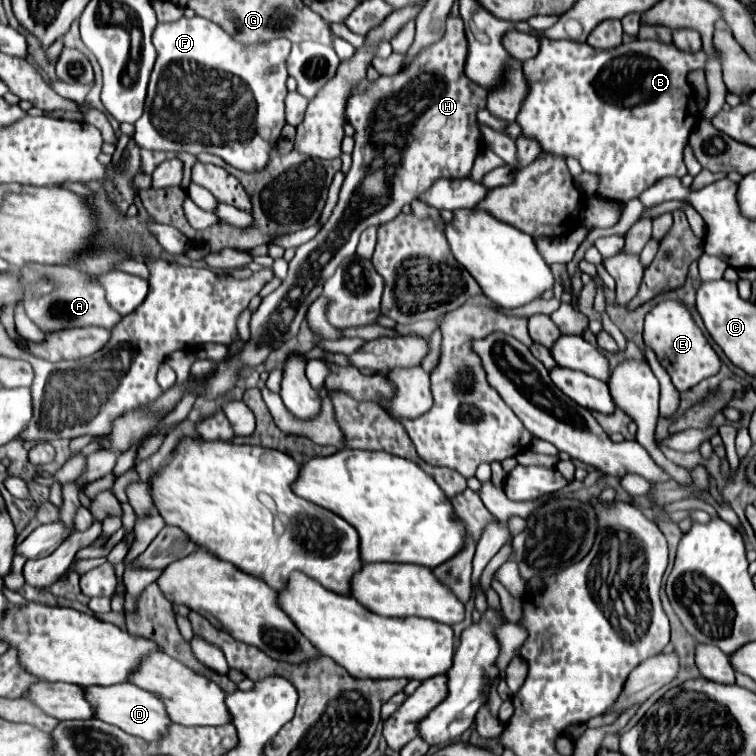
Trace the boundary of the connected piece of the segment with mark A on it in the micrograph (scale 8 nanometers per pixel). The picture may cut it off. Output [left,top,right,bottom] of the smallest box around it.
[22,265,120,331]

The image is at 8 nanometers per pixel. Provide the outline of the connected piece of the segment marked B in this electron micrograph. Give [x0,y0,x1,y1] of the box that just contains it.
[516,37,710,201]

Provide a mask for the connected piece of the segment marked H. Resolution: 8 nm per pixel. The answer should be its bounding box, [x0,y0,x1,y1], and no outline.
[102,17,486,453]

